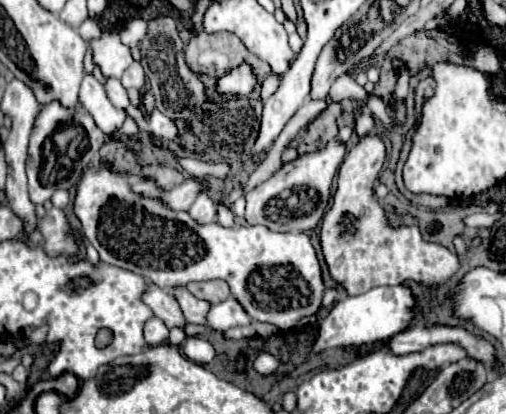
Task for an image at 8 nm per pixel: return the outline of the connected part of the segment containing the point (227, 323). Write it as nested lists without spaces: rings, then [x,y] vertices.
[[[228,297],[224,303],[214,305],[208,313],[208,325],[218,331],[226,331],[230,327],[242,327],[248,325],[250,321],[252,317],[244,311],[244,307],[240,307],[240,303],[236,303],[234,297]]]

